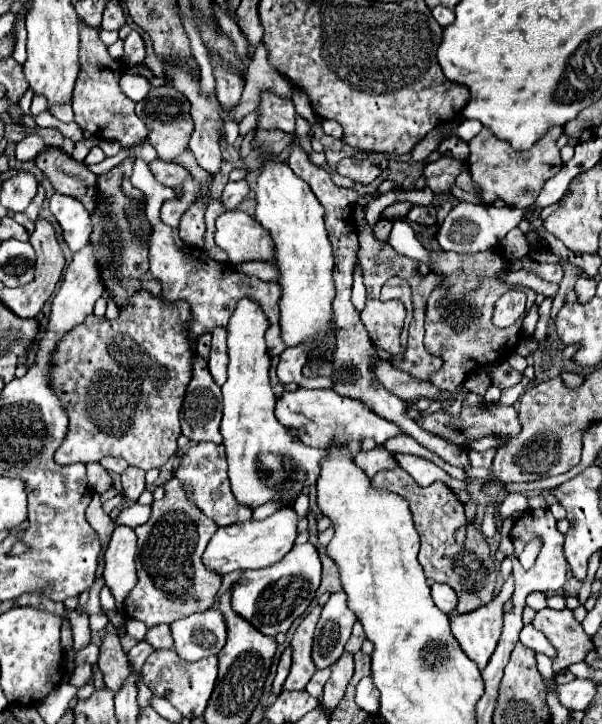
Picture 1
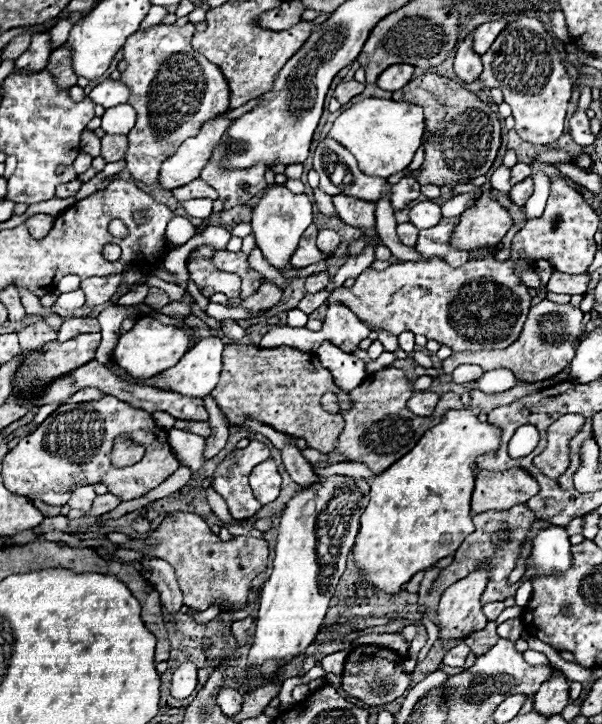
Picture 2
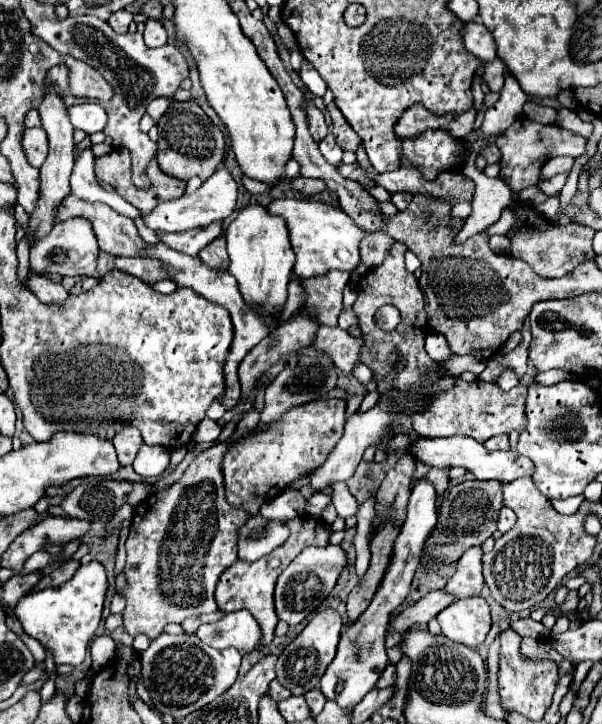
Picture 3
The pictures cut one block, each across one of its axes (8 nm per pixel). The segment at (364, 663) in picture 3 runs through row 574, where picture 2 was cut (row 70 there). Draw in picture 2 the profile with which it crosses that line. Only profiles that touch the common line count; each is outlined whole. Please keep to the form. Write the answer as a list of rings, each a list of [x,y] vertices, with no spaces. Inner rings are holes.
[[[394,64],[390,68],[386,68],[378,80],[376,80],[376,86],[380,86],[382,90],[400,90],[404,88],[404,84],[408,84],[412,80],[412,74],[414,74],[414,66],[410,64]]]

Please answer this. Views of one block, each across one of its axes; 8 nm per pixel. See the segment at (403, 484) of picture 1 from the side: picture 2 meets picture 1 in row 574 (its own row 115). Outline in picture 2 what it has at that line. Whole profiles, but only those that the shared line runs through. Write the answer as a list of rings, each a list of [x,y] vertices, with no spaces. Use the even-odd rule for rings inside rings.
[[[424,74],[414,78],[404,88],[392,92],[392,100],[412,102],[424,108],[426,128],[430,132],[424,144],[424,170],[418,174],[420,184],[434,186],[458,186],[468,184],[470,180],[488,174],[498,154],[502,132],[498,114],[490,110],[476,94],[468,92],[454,80],[448,80],[438,74]]]

